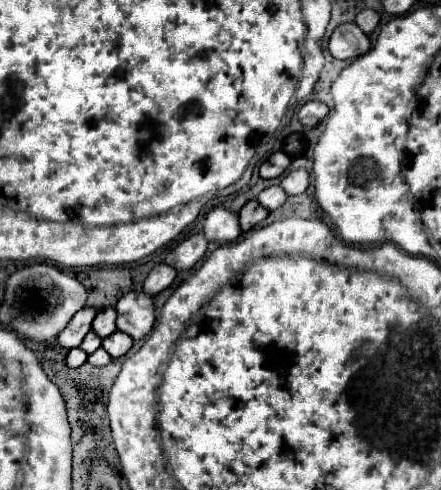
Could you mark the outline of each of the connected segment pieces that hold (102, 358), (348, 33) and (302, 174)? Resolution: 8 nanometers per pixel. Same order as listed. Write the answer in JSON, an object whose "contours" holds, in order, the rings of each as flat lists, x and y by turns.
{"contours":[[[98,348,94,354,88,356,88,362,90,362,92,366,106,366,110,360,112,360,112,358,110,358,110,354,108,354,104,348]],[[348,22,340,24,328,42,328,50,334,58,348,60,348,58,358,58,370,50,370,40,368,36,358,28,358,24]],[[300,168,300,170,290,172,290,174,280,182,280,186,284,188,284,192,286,192,288,196,294,196,294,194,302,194,302,192,308,188,308,182,310,182,310,174,308,174,304,168]]]}

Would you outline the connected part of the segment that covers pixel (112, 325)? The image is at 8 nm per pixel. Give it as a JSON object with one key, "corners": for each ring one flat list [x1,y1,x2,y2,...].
{"corners":[[108,306,108,308,98,310,98,314,96,314,94,322,92,322,92,330,94,330,100,338,110,336,110,334,116,330,116,308]]}

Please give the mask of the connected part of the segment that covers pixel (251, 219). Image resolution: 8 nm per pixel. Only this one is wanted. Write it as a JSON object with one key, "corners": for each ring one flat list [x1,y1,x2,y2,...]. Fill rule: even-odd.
{"corners":[[250,200,242,206,240,210,240,226,244,232,252,230,256,224,260,224,264,218,268,216,268,210,264,206,260,206,258,200]]}

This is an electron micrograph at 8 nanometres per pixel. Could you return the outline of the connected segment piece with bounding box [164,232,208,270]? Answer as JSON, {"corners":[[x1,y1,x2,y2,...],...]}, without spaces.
{"corners":[[200,232,200,234,194,234,190,238,186,238,182,244,178,244,168,256,166,256,166,264,170,266,176,266,178,270,190,270,206,252,208,248,208,240,206,236]]}

